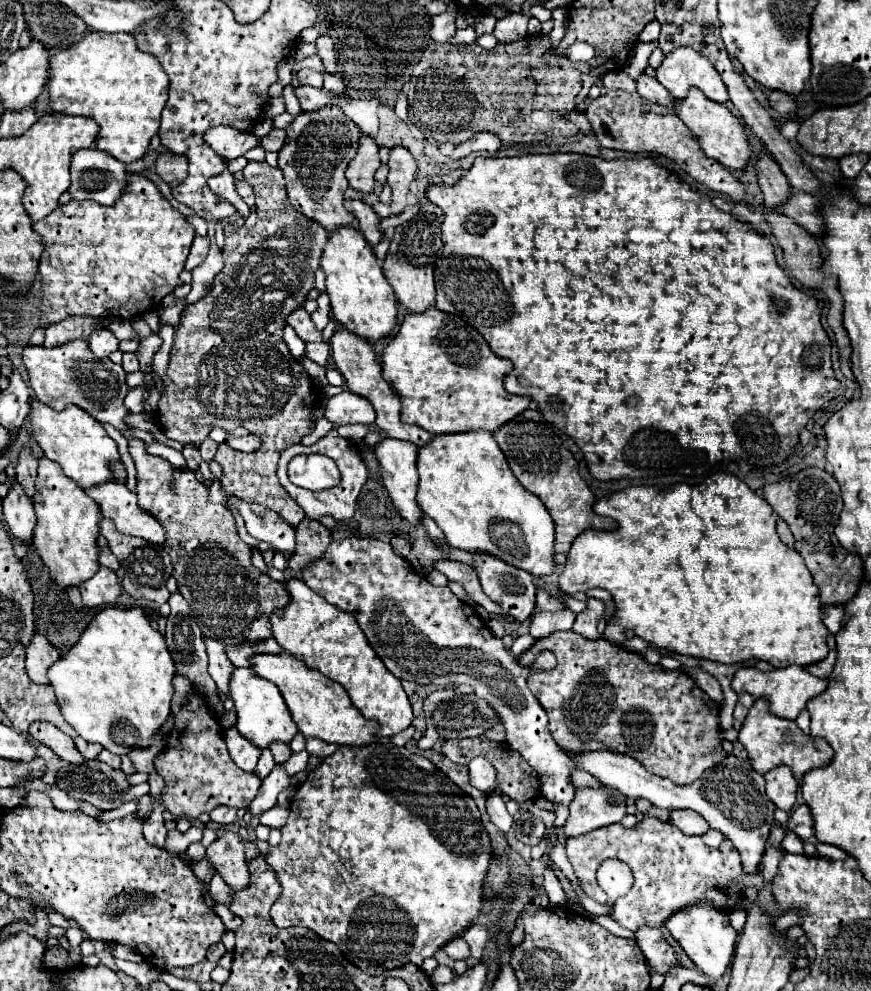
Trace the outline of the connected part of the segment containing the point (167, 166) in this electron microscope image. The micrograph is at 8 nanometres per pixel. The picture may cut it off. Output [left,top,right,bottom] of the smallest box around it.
[156,152,188,188]

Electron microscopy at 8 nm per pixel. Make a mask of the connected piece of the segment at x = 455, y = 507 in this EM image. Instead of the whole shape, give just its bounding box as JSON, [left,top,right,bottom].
[418,432,554,576]

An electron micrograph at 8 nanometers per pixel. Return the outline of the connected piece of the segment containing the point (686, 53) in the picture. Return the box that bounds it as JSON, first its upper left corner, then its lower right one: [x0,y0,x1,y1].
[656,46,728,102]

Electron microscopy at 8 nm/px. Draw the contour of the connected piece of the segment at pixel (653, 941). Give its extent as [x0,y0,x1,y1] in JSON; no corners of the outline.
[636,928,678,974]

